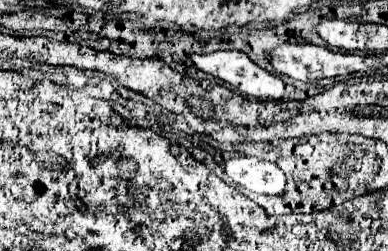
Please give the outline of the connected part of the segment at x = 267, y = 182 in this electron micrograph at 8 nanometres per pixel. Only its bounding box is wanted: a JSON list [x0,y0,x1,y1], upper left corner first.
[224,158,286,194]

